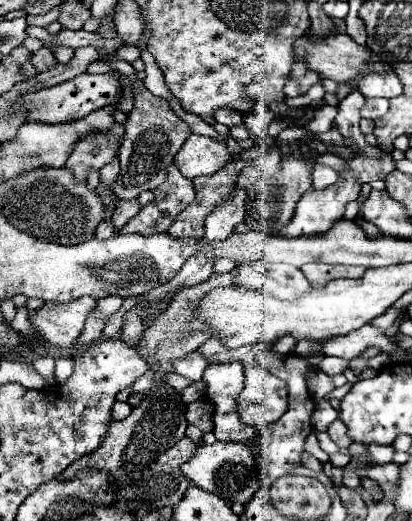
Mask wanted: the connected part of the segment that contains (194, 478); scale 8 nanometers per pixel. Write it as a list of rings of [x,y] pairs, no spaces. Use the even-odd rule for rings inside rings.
[[[200,443],[194,457],[182,465],[182,473],[200,489],[210,491],[228,503],[248,503],[252,493],[258,489],[258,477],[254,475],[254,457],[250,449],[240,443]],[[240,469],[240,471],[238,471]]]

